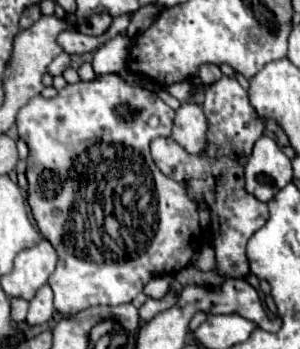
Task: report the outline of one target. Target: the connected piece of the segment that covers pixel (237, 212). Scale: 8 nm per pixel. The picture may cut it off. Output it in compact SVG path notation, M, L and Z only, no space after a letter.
M226 75L206 87L202 109L208 119L208 151L204 151L204 155L188 155L174 139L158 137L150 143L152 159L164 175L188 187L192 201L206 203L210 207L212 243L216 253L214 271L222 277L248 277L250 267L246 259L246 243L252 233L266 223L268 205L244 189L244 165L256 139L264 135L264 121L250 105L248 93L240 83Z

